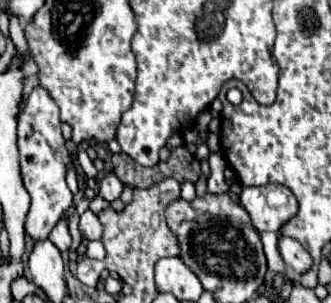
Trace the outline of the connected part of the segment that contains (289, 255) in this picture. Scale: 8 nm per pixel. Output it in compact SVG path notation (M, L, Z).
M279 235L279 253L285 261L287 267L291 267L297 275L301 275L303 271L307 271L307 267L311 267L311 255L301 247L299 241Z

